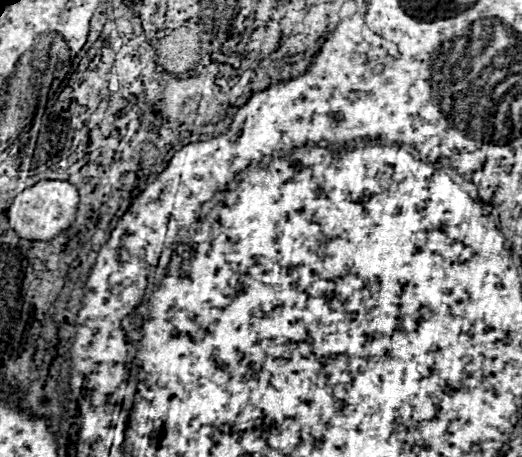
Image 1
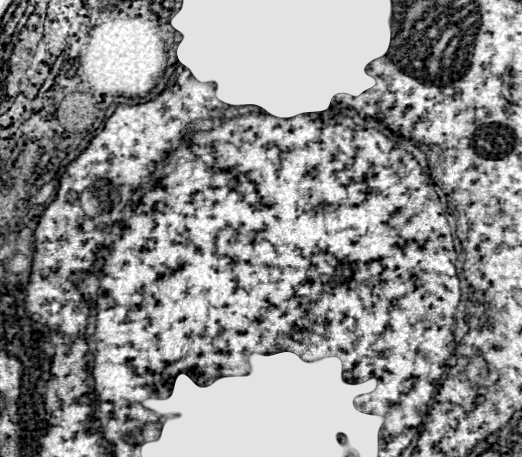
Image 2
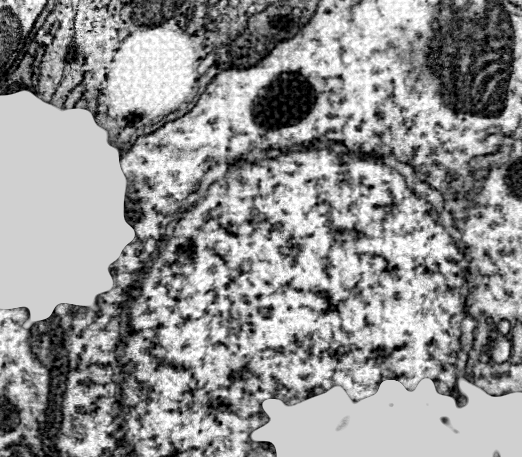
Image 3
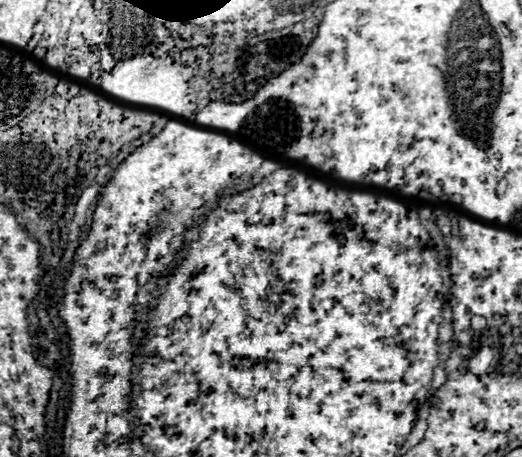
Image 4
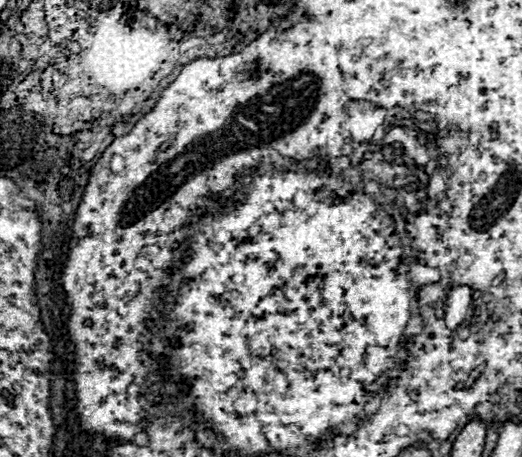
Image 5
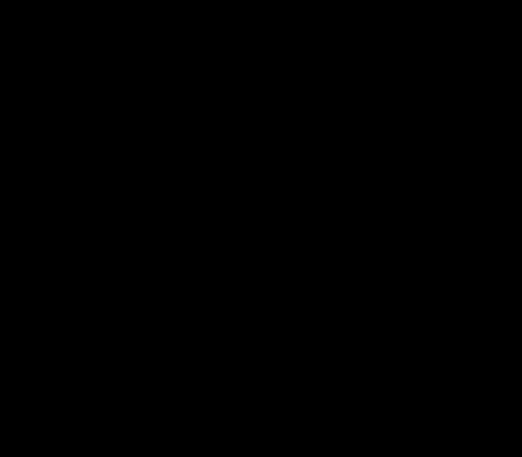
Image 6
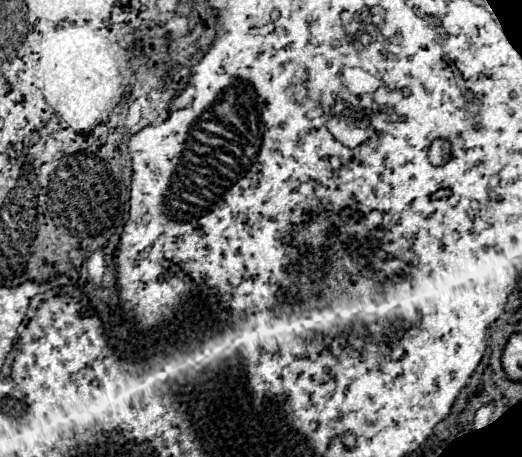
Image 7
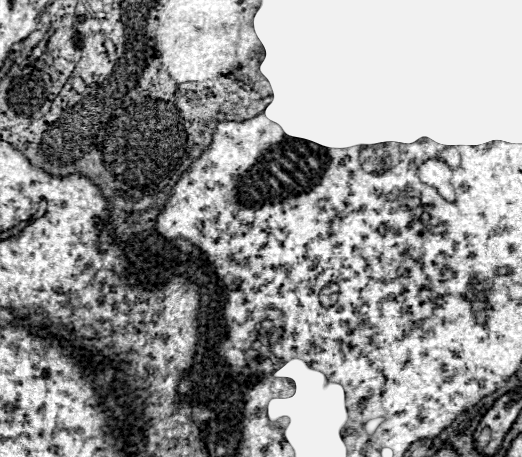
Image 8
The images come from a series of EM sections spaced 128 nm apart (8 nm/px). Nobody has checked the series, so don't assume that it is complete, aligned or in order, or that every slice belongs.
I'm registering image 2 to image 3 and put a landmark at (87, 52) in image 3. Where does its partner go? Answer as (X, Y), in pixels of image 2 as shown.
(59, 39)

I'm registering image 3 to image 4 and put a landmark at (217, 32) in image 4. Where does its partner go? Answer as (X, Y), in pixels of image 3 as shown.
(225, 8)

